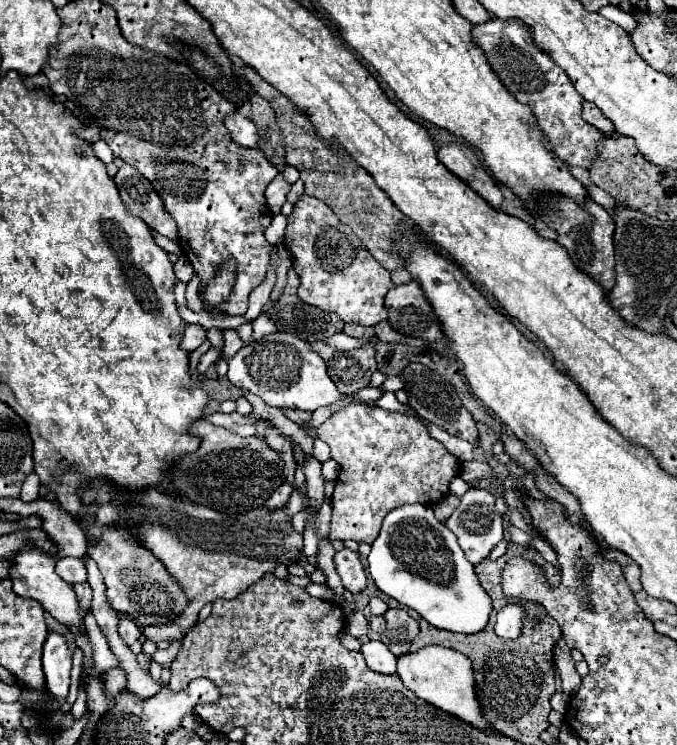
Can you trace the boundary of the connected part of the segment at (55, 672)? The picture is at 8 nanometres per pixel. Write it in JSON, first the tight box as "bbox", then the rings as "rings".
{"bbox":[42,631,72,697],"rings":[[[50,631],[44,643],[42,669],[46,675],[48,693],[52,697],[66,697],[70,687],[70,669],[72,669],[72,651],[64,635]]]}

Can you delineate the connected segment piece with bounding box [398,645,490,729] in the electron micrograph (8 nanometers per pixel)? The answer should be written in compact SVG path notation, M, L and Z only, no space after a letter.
M428 645L416 653L404 653L398 657L398 677L420 699L430 701L438 709L446 709L446 713L452 713L460 717L462 721L468 721L470 725L490 729L490 725L484 723L484 717L480 713L480 705L478 705L476 691L474 691L472 663L468 661L466 655L452 651L448 647Z

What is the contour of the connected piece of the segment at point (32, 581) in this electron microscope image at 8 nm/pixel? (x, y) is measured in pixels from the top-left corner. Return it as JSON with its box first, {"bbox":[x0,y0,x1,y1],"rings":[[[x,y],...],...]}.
{"bbox":[10,549,92,673],"rings":[[[28,549],[26,553],[22,553],[20,557],[16,557],[12,561],[12,569],[10,569],[10,579],[14,583],[14,593],[20,595],[20,597],[30,597],[30,599],[36,599],[50,615],[54,615],[60,623],[68,625],[72,629],[72,633],[76,635],[74,637],[74,643],[78,647],[84,649],[84,671],[90,673],[92,669],[92,651],[90,651],[90,641],[88,637],[80,637],[78,633],[78,625],[82,623],[82,617],[78,613],[78,601],[76,601],[76,595],[74,595],[74,589],[72,585],[68,585],[66,581],[62,581],[56,573],[54,573],[54,559],[48,557],[46,553],[40,553],[38,549]]]}

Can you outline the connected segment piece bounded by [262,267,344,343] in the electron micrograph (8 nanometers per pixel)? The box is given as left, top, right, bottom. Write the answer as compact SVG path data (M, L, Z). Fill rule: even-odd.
M290 267L286 287L282 289L278 301L266 303L266 307L262 309L276 323L278 331L292 333L294 337L298 335L308 343L320 341L328 335L334 335L334 333L342 331L344 323L338 317L298 301L298 295L296 295L298 283L300 283L298 275Z

